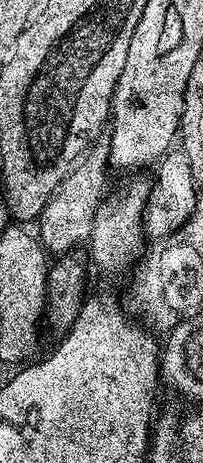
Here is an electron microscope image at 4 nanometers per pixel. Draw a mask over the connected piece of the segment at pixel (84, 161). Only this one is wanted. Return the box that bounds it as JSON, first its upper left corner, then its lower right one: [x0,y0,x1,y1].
[36,135,110,255]

